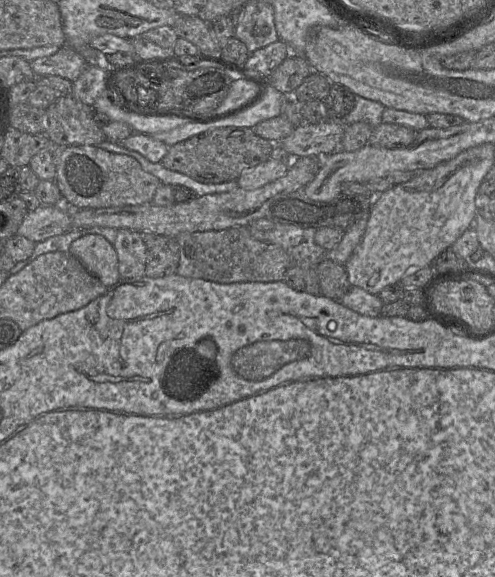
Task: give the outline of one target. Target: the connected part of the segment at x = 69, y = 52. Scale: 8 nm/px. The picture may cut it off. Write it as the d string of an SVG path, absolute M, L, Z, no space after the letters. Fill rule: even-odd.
M64 45L53 55L30 62L37 77L61 76L74 82L86 70L85 58L75 49Z

